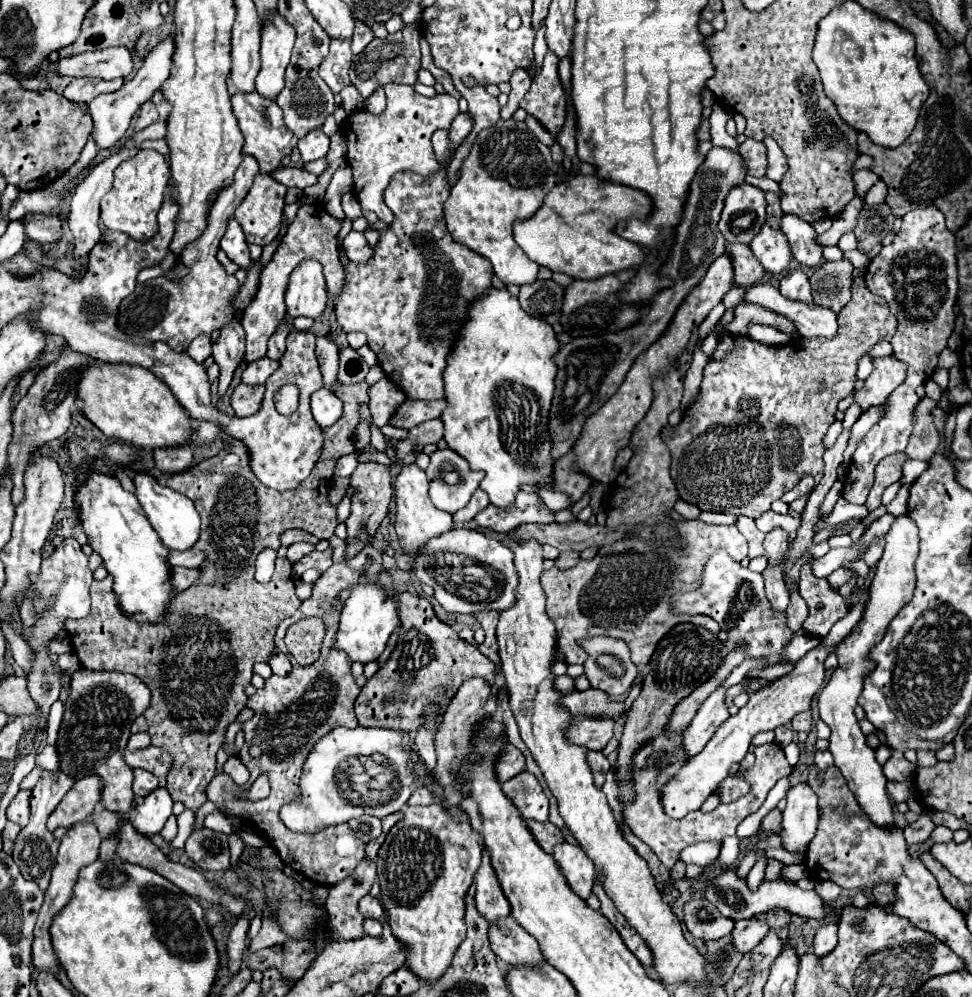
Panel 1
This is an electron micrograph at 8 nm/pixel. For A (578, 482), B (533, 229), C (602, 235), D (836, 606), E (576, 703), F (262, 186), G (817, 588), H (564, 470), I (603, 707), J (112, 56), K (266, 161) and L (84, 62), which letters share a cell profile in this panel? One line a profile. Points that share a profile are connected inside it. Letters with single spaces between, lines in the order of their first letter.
A H
B C
D G
E I
F
J L
K

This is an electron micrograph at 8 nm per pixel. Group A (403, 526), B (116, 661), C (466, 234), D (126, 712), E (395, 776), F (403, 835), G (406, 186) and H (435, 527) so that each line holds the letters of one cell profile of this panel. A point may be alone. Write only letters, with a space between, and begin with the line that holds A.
A H
B
C
D
E
F
G

